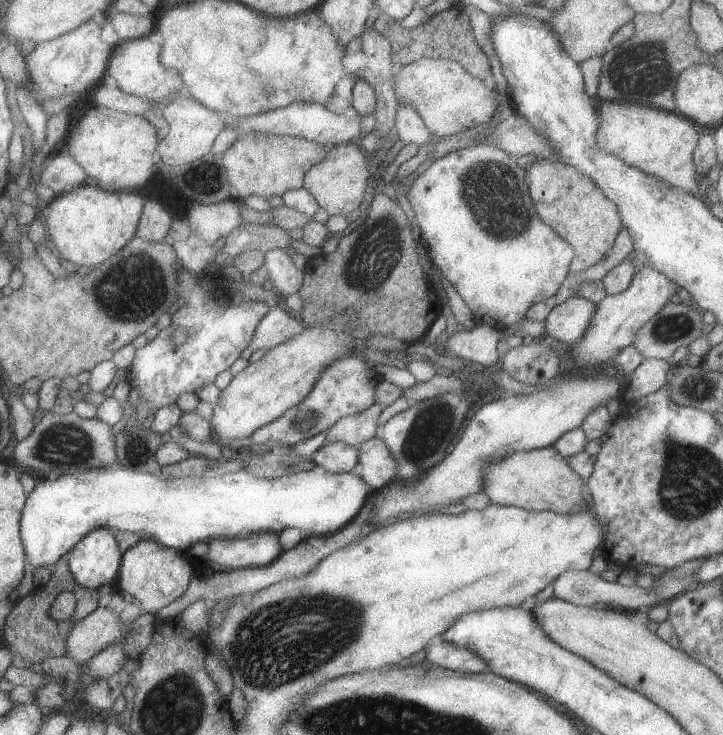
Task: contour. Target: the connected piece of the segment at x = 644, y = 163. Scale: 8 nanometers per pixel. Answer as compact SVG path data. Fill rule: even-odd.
M599 101L597 107L600 128L596 134L596 145L600 150L620 156L628 166L701 198L698 190L698 170L693 160L700 138L696 123L674 111L642 104Z

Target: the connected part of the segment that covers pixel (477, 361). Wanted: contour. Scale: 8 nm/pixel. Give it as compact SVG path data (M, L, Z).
M477 323L472 329L454 332L447 343L447 355L461 357L470 364L490 370L498 359L502 358L498 351L499 341L503 338L502 329L492 328Z

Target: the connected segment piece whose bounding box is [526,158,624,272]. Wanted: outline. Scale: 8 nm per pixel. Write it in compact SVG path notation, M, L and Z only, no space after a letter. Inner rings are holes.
M538 158L526 169L526 181L540 218L574 248L571 272L583 272L613 252L616 238L624 227L620 212L578 168Z

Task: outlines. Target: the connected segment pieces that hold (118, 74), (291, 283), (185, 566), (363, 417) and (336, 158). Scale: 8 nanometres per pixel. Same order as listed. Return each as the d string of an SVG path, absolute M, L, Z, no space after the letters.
M156 36L123 42L114 50L109 73L127 94L142 96L142 98L146 98L150 102L154 102L154 100L162 102L168 96L173 96L174 92L186 88L182 72L177 69L167 68L162 63L162 50L164 50L164 47Z
M275 249L267 253L265 267L270 270L274 288L284 298L301 293L305 288L305 271L303 265L297 265L293 252L286 249Z
M153 538L125 552L125 560L121 572L122 592L136 596L142 602L146 613L159 616L168 606L182 599L189 592L196 578L197 568L186 558L189 553L164 546Z
M375 403L366 411L358 415L340 420L336 426L328 431L327 443L348 442L359 448L364 442L380 435L378 416L382 413L382 404Z
M359 142L339 143L328 154L326 160L322 160L321 164L310 170L309 175L306 176L305 188L316 196L320 205L328 211L330 216L349 216L362 204L371 171L368 170L368 160L362 154Z

